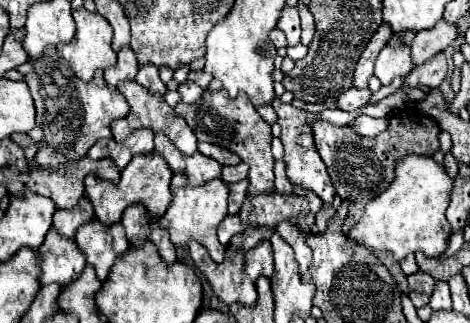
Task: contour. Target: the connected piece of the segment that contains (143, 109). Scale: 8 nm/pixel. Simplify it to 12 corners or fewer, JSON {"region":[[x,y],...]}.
{"region":[[120,82],[130,114],[112,122],[116,142],[134,130],[164,134],[182,154],[198,140],[184,118],[138,82]]}

